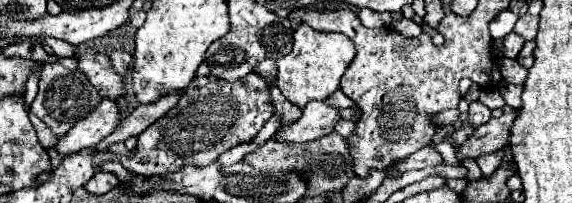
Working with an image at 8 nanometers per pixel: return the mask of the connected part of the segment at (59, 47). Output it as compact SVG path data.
M42 38L40 42L48 42L50 48L54 50L54 56L56 58L68 58L72 52L74 52L74 46L62 42L62 40L54 40L54 38Z

